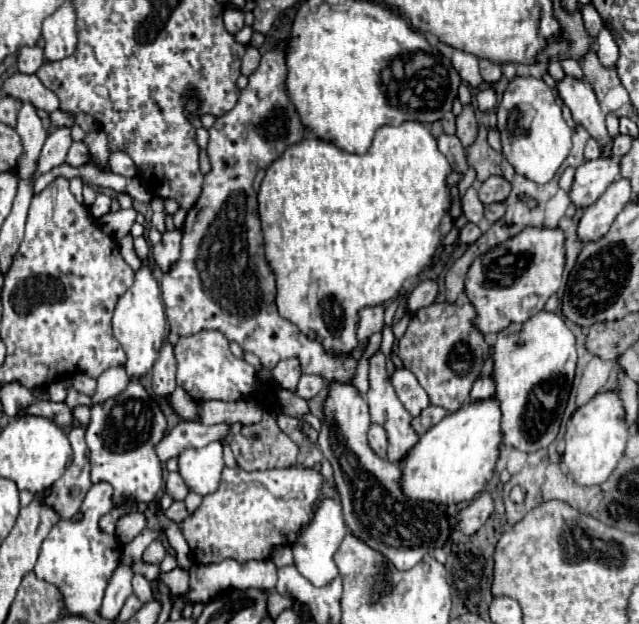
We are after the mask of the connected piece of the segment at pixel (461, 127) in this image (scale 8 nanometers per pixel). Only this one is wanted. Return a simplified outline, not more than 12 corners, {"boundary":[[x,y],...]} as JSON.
{"boundary":[[472,105],[456,117],[456,137],[462,147],[476,139],[476,119]]}

